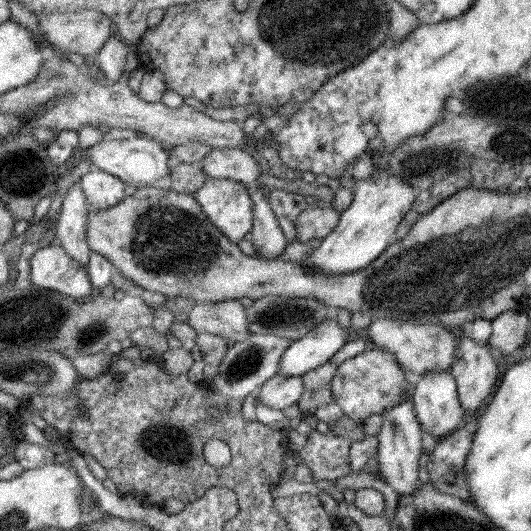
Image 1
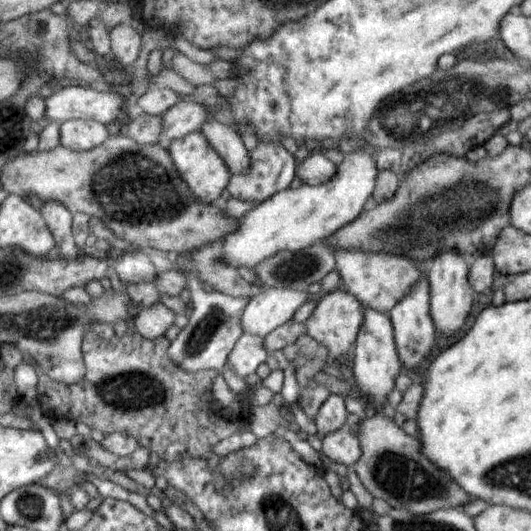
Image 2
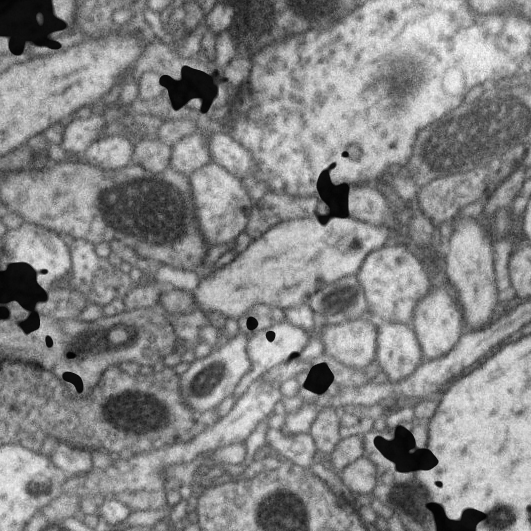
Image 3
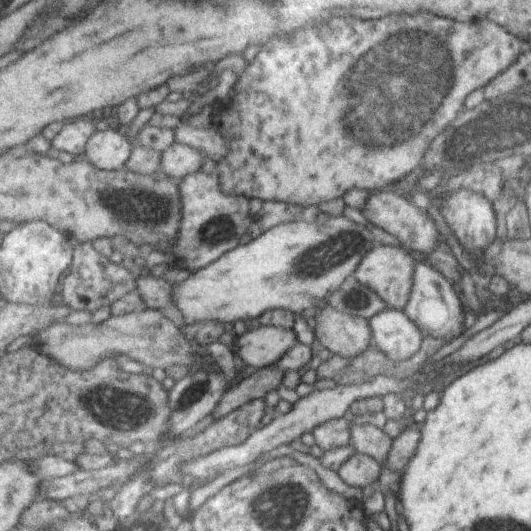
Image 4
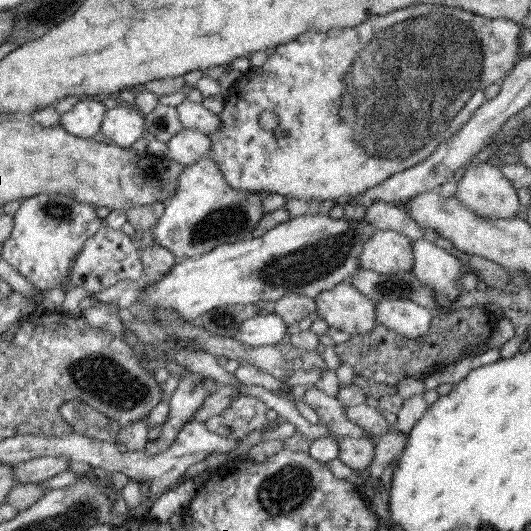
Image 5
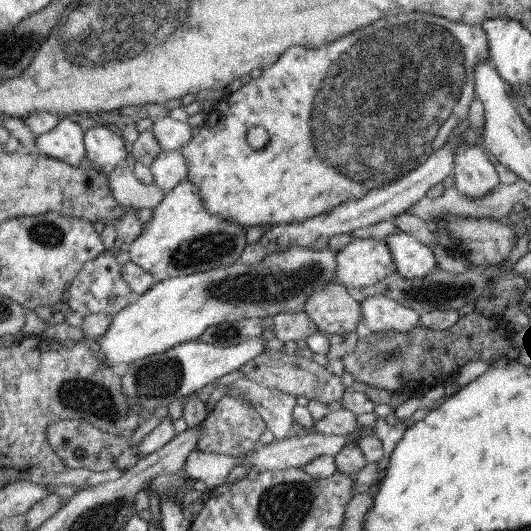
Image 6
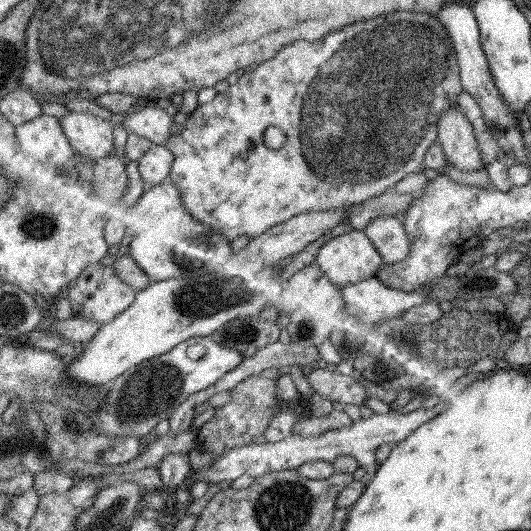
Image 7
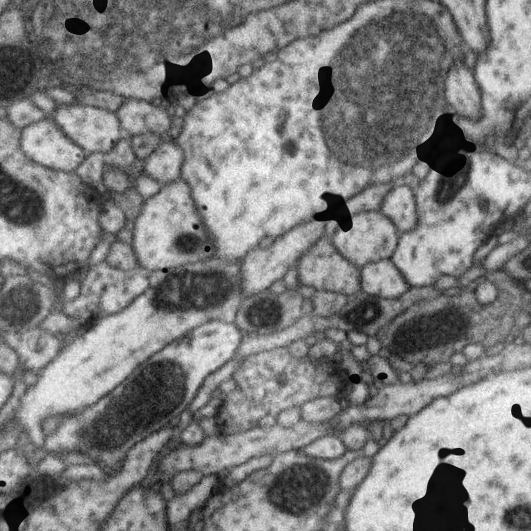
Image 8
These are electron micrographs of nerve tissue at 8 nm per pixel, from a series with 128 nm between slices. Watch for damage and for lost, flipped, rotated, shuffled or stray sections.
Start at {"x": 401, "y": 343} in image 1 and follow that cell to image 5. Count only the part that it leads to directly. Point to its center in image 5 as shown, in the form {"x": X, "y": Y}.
{"x": 387, "y": 253}

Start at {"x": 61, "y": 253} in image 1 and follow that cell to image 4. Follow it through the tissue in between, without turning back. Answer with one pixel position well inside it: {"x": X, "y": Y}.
{"x": 26, "y": 271}

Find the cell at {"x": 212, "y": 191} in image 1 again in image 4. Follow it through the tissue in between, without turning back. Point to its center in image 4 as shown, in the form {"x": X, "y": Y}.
{"x": 212, "y": 223}

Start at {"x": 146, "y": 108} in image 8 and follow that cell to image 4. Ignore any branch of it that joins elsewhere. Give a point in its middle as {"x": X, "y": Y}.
{"x": 208, "y": 141}

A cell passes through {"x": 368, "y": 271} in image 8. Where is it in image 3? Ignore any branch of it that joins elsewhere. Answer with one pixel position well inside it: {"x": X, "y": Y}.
{"x": 399, "y": 351}

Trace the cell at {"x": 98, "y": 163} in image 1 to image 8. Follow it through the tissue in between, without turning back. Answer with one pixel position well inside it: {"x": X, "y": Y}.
{"x": 45, "y": 142}

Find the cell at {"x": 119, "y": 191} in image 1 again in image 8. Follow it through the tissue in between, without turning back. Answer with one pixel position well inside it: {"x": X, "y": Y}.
{"x": 95, "y": 130}

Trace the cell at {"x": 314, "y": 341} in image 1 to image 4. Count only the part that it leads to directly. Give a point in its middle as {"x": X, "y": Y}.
{"x": 263, "y": 347}

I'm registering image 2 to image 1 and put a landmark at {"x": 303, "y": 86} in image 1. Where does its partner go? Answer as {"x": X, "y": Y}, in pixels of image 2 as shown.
{"x": 279, "y": 35}

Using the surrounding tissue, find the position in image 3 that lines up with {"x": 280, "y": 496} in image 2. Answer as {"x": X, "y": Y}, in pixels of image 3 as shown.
{"x": 298, "y": 524}

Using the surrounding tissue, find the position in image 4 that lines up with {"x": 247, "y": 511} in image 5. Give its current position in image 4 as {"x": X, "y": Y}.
{"x": 243, "y": 526}

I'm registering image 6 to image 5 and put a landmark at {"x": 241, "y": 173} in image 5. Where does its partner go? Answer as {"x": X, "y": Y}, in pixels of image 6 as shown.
{"x": 228, "y": 191}

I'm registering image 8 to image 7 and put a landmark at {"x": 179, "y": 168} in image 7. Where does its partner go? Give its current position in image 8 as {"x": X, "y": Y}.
{"x": 195, "y": 162}

